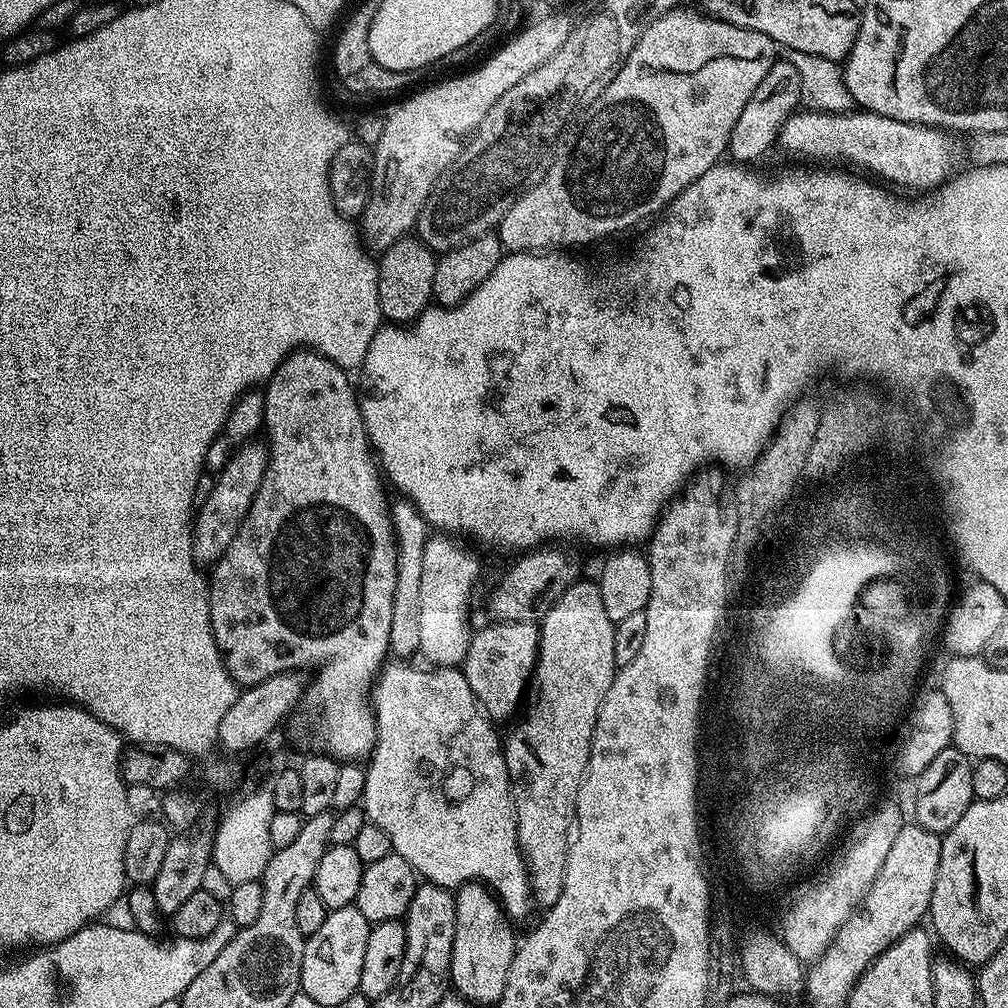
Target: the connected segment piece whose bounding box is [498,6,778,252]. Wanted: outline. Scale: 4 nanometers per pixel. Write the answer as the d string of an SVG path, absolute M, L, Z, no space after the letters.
M679 6L645 27L610 86L584 113L567 151L557 156L548 173L506 210L498 225L498 235L508 252L556 250L568 246L564 244L598 240L611 232L620 232L659 208L665 209L686 185L721 163L720 155L728 152L734 122L746 110L746 102L758 90L758 82L766 78L770 66L776 63L778 46L766 34L736 28L701 12Z

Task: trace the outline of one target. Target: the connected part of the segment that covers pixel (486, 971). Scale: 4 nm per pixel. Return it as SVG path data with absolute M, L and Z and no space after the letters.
M487 883L461 884L459 888L455 889L454 895L456 897L456 933L454 934L454 950L452 951L451 985L458 986L461 989L458 990L465 997L477 996L480 1000L495 1002L499 1000L502 990L506 986L506 974L510 974L510 962L514 962L514 954L516 953L518 936L512 933L513 921L504 911L504 905L498 899L495 891L489 888Z

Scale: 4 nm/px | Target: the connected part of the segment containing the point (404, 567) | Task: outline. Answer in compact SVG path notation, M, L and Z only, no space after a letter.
M399 502L400 504L393 503L390 511L392 513L392 528L396 531L396 586L394 588L394 615L390 620L390 642L388 643L389 653L397 661L408 662L411 661L411 656L414 657L420 651L420 643L422 638L420 636L419 628L419 593L422 586L422 554L426 542L430 538L430 525L424 521L417 511L414 504L410 502Z

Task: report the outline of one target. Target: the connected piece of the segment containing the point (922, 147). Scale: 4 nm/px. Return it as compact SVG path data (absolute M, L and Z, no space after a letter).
M800 110L784 124L781 143L792 150L810 152L818 156L845 156L878 172L882 178L891 178L911 188L932 187L947 177L948 146L928 126L906 124L879 116L870 111L848 111L845 114Z

